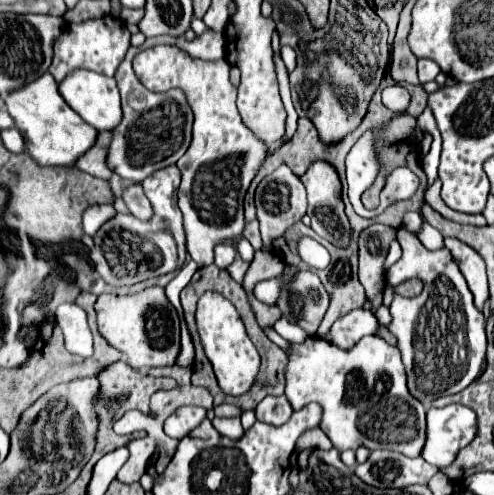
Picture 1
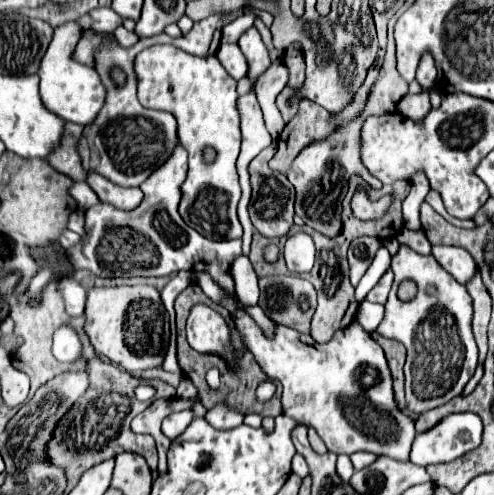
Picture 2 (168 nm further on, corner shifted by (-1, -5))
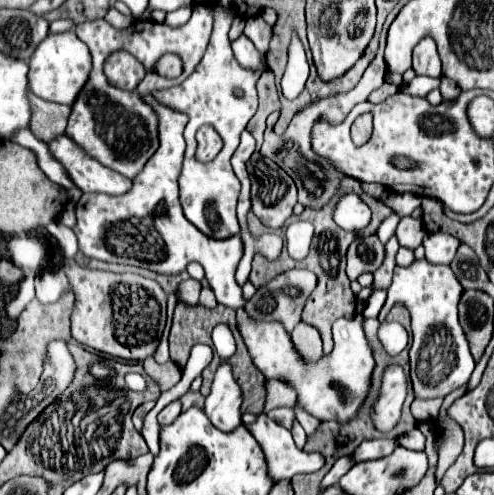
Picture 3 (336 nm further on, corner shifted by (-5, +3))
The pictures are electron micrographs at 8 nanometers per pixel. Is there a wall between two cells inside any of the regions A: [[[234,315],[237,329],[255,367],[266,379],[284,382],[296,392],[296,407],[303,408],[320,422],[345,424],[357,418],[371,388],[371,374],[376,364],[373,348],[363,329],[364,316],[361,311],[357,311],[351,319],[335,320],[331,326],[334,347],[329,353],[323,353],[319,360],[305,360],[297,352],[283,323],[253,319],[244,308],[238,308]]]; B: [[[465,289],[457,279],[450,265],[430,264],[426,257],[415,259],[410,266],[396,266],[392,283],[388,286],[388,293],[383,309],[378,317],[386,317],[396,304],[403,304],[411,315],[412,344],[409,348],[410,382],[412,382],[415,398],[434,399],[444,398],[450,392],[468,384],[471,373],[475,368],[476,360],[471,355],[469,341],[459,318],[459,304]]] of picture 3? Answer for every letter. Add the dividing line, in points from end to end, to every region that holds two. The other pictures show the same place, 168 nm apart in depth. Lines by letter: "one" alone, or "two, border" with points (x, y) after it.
A: one
B: one

